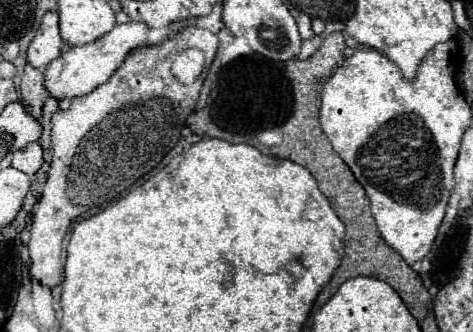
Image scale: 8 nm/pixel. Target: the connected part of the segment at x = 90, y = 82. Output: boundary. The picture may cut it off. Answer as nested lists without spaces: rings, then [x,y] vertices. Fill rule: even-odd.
[[[123,23],[123,25],[115,25],[109,33],[105,33],[103,37],[87,43],[87,45],[77,45],[71,47],[69,51],[61,53],[57,59],[53,59],[47,69],[45,69],[45,77],[43,77],[43,87],[45,91],[61,101],[61,99],[75,99],[75,97],[83,97],[87,93],[91,93],[97,85],[105,83],[109,79],[109,75],[123,63],[123,59],[127,57],[127,53],[133,47],[139,47],[147,41],[147,27],[143,23]]]

